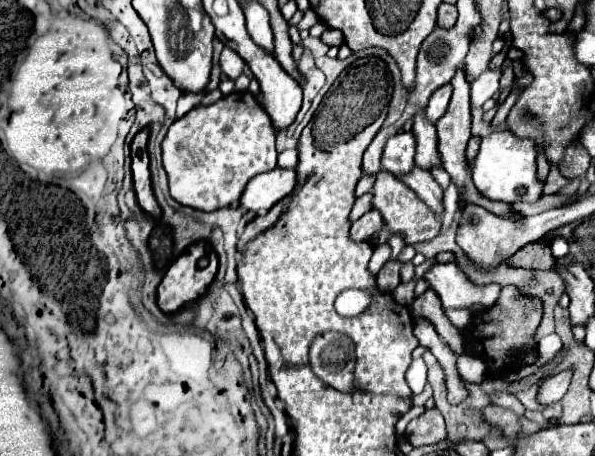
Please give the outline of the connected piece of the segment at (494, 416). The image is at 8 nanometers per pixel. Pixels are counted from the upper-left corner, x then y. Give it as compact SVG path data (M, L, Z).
M496 404L484 408L484 418L492 424L492 426L498 426L504 430L504 436L510 436L514 438L516 432L518 432L518 416L512 414L510 410L504 410Z

